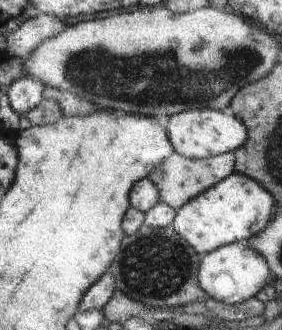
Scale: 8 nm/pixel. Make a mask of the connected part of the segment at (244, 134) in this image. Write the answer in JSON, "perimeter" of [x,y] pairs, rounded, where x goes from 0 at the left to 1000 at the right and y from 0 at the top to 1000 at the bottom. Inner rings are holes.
{"perimeter":[[[691,330],[621,345],[596,373],[596,400],[628,461],[699,485],[833,461],[887,427],[876,373],[801,333]]]}

